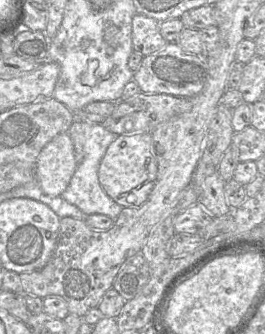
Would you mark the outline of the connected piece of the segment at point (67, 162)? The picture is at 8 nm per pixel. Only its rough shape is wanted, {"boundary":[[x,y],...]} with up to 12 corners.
{"boundary":[[68,132],[50,140],[35,163],[35,181],[50,196],[76,170]]}

